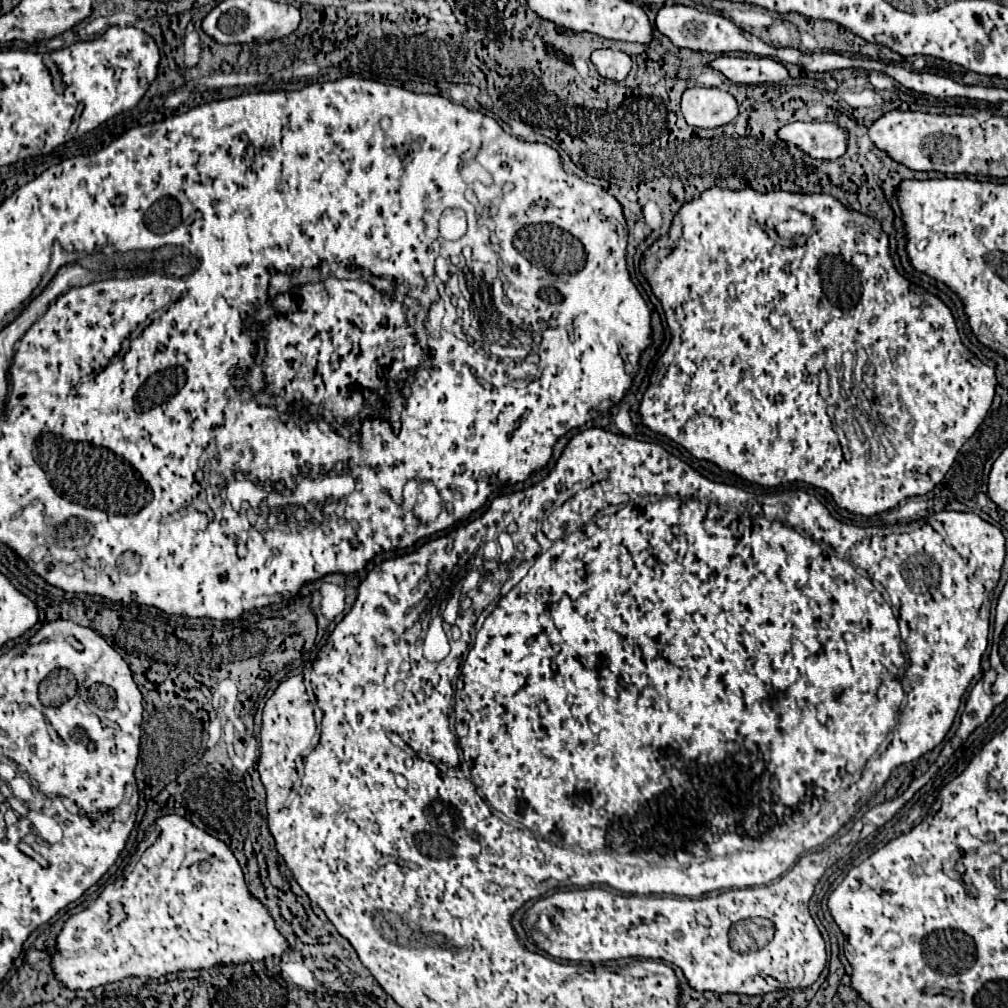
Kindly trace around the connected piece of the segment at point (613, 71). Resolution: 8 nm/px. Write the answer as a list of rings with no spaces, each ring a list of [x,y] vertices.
[[[599,49],[591,53],[591,61],[597,67],[597,71],[611,81],[623,81],[631,71],[631,57],[623,51]]]

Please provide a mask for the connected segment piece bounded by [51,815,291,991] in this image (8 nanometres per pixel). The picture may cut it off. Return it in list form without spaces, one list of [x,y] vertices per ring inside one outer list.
[[[163,815],[155,825],[161,833],[139,857],[133,871],[125,873],[119,883],[107,885],[87,909],[71,915],[55,937],[51,971],[65,987],[87,991],[127,977],[157,979],[185,969],[243,965],[291,951],[289,941],[277,931],[269,909],[247,889],[241,865],[223,841],[179,815]]]

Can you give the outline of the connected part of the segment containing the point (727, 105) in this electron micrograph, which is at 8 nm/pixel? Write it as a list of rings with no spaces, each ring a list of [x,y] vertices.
[[[691,87],[681,97],[681,111],[693,127],[719,127],[737,117],[737,101],[717,87]]]

